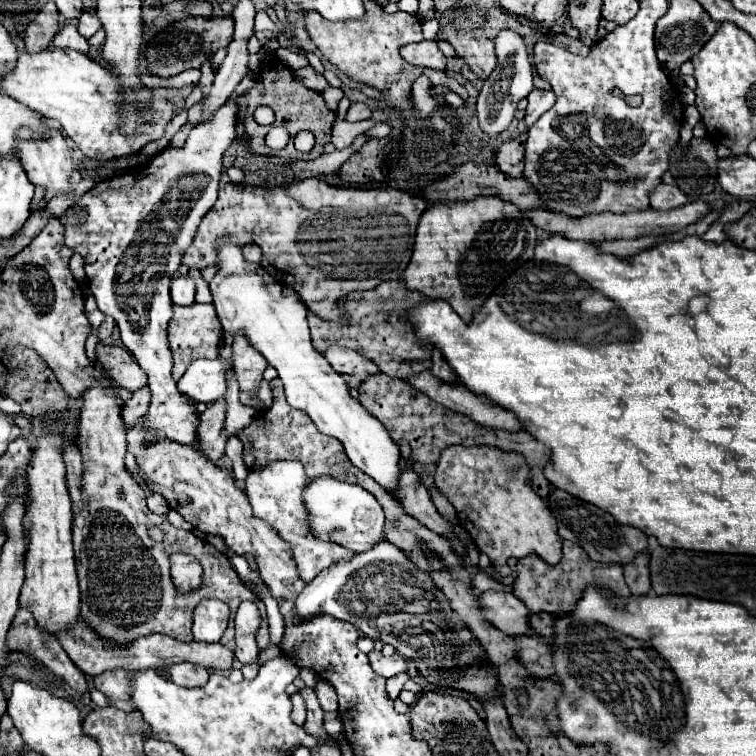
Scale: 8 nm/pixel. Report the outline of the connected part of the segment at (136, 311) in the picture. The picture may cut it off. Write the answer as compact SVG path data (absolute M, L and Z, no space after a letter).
M227 99L227 103L223 103L223 107L219 107L219 111L215 111L211 119L207 119L207 123L191 129L183 149L167 147L143 167L137 167L131 173L125 173L123 177L99 181L79 199L79 207L87 211L85 221L79 223L79 227L67 227L67 223L63 223L65 245L85 259L85 273L99 309L117 321L121 329L121 341L125 343L125 347L131 351L135 361L149 377L149 389L153 393L153 399L145 419L149 421L151 431L163 431L171 441L183 445L197 443L195 427L199 427L199 411L185 395L177 391L177 383L171 377L171 351L167 347L167 323L171 321L173 303L169 297L169 283L173 271L181 265L183 251L193 243L193 235L203 215L217 199L217 183L223 169L221 159L225 149L237 137L235 131L237 115L239 115L237 101Z

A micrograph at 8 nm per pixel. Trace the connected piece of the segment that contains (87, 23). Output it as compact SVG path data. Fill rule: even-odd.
M83 13L81 15L81 19L79 19L79 33L85 37L85 39L89 39L89 37L93 37L101 27L99 27L99 23L97 23L97 19L95 19L95 15L93 13Z

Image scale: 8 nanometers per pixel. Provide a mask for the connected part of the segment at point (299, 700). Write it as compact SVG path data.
M299 693L291 695L291 701L293 701L293 711L291 711L291 719L297 723L297 725L303 725L305 723L305 703L303 703L303 697Z

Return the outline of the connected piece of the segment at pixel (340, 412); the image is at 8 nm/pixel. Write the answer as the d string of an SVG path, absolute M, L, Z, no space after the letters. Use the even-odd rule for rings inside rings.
M225 245L225 271L217 273L209 283L213 293L213 305L217 309L223 331L237 335L245 331L251 345L277 369L283 381L287 403L305 411L321 433L331 435L343 443L343 449L351 463L375 479L385 491L399 487L399 445L391 439L389 431L369 415L357 399L349 395L345 379L331 369L327 359L311 345L307 307L303 301L281 295L281 285L259 265L247 263L241 255L241 247Z

